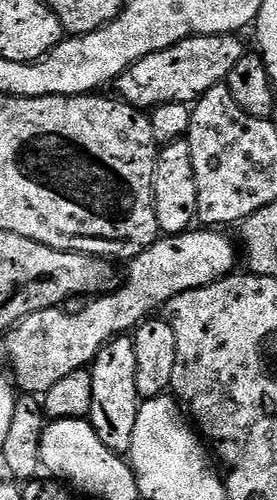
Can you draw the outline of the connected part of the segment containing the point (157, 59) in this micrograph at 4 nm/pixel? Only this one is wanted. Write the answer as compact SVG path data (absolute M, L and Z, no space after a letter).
M215 34L187 38L162 52L154 52L138 60L114 83L120 101L129 102L138 110L151 111L162 104L186 102L194 104L210 88L227 83L230 72L246 53L243 37L234 34Z

